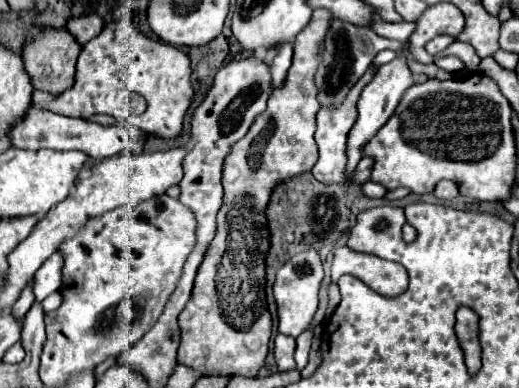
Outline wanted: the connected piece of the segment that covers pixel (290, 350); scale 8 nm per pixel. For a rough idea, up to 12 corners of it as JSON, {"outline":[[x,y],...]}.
{"outline":[[275,337],[279,371],[295,369],[295,337]]}

